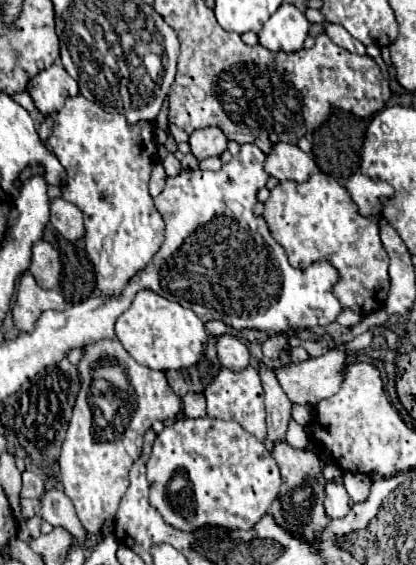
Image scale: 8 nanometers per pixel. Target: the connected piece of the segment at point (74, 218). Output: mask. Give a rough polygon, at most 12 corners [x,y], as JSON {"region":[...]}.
{"region":[[51,202],[51,224],[69,242],[85,236],[81,210]]}

